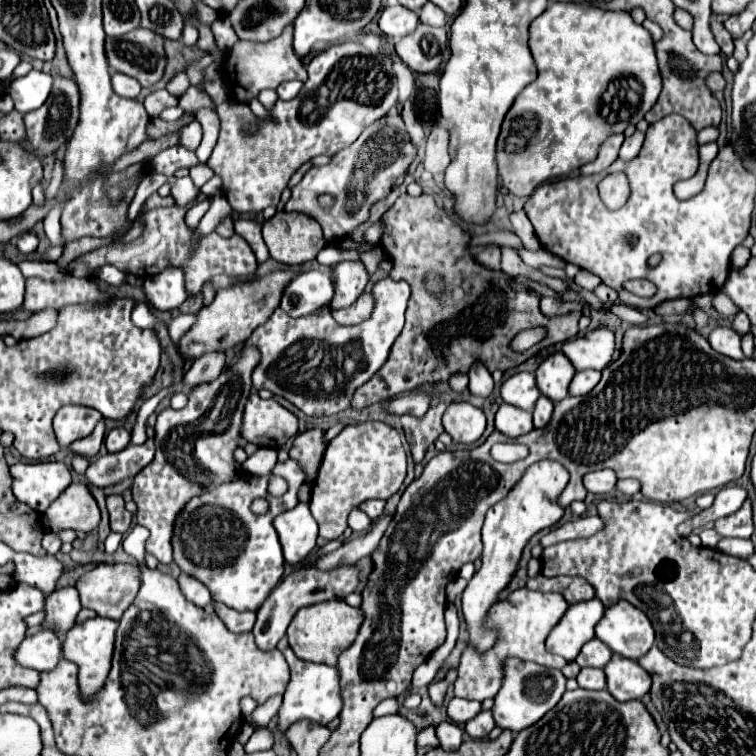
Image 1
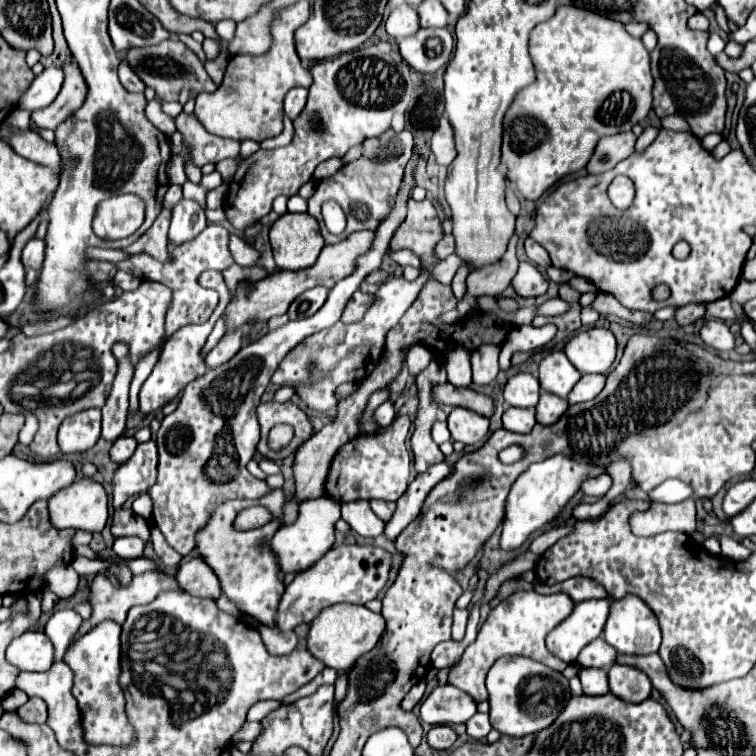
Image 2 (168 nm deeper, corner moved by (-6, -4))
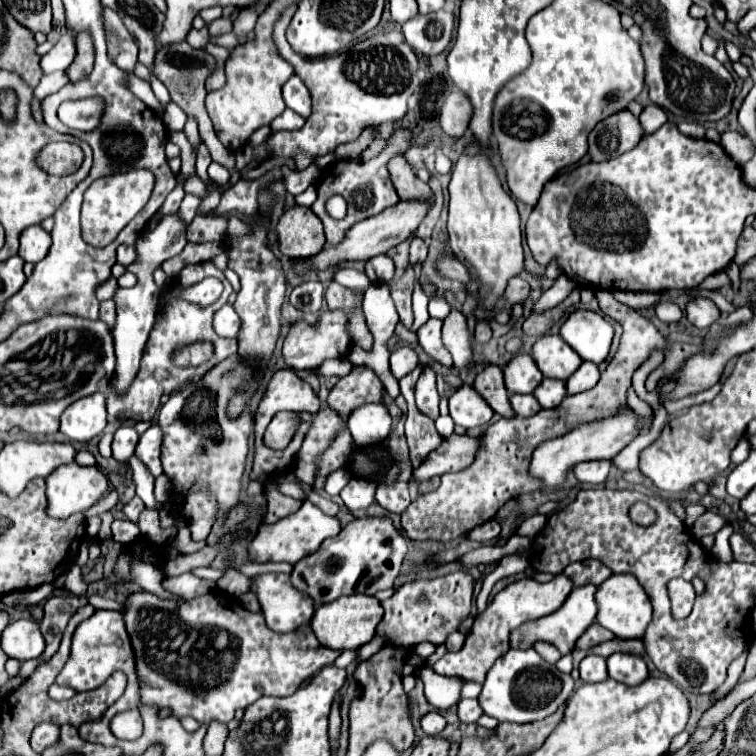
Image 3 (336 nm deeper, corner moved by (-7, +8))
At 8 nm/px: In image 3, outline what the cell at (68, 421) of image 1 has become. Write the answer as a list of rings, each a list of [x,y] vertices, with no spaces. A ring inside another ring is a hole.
[[[95,392],[93,396],[81,398],[73,402],[61,414],[61,432],[75,442],[89,442],[97,434],[103,432],[107,424],[107,410],[105,410],[105,394]]]

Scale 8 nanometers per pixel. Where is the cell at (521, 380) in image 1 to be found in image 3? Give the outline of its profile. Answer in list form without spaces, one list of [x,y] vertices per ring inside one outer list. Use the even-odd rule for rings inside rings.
[[[517,354],[503,368],[503,380],[509,394],[531,394],[543,380],[543,374],[529,354]]]

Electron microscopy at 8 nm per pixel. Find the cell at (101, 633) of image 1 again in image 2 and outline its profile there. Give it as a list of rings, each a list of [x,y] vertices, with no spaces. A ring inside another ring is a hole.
[[[102,622],[88,634],[80,636],[64,654],[64,662],[74,670],[72,694],[82,712],[84,740],[88,744],[130,744],[134,730],[124,714],[124,694],[118,686],[120,676],[120,626]]]

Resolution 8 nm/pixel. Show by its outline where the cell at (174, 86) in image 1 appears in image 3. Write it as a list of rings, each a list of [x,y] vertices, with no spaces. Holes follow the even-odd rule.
[[[199,176],[189,178],[189,180],[185,182],[183,190],[185,190],[185,194],[193,194],[193,196],[197,196],[197,198],[201,198],[201,196],[205,196],[205,194],[207,194],[207,190],[205,190],[203,182],[199,180]]]

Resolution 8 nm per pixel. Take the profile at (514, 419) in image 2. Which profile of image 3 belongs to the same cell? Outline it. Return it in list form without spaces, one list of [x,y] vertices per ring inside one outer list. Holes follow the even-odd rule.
[[[513,394],[511,396],[511,406],[517,412],[517,416],[533,416],[541,410],[541,404],[537,402],[537,398],[533,394]]]

